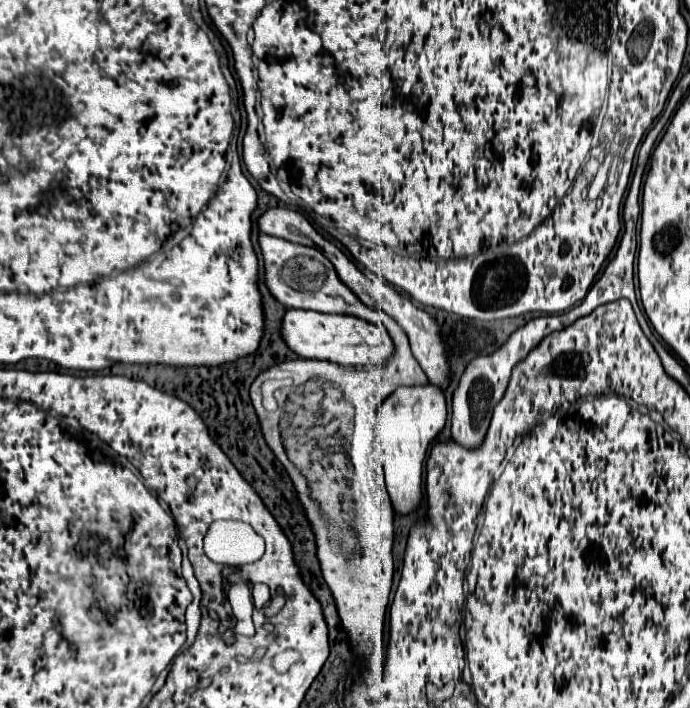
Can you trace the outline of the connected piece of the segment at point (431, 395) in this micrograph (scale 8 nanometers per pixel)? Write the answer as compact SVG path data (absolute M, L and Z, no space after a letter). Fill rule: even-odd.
M404 386L396 388L378 410L376 436L380 446L380 460L386 470L386 484L392 498L392 504L398 512L408 514L414 510L422 498L422 466L428 452L428 444L434 442L438 432L446 424L446 400L444 394L432 386Z

